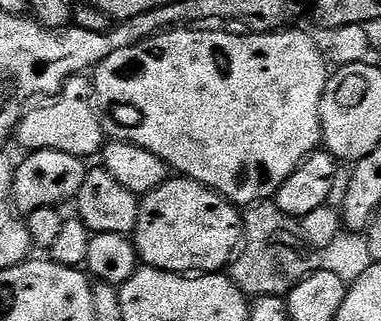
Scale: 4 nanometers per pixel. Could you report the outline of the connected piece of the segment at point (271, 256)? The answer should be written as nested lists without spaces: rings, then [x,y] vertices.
[[[256,203],[242,214],[243,240],[237,256],[229,266],[229,276],[248,298],[286,298],[297,283],[312,272],[312,254],[305,244],[303,226],[298,220],[280,211],[274,203]]]

